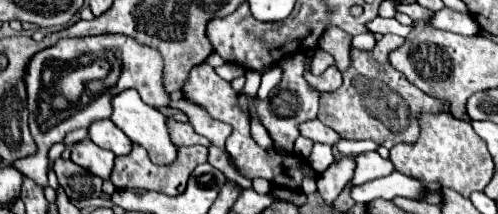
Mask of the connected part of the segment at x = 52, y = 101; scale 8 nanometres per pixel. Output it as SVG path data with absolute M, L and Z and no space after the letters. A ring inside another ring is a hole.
M94 35L94 37L80 37L80 39L62 39L54 47L36 53L26 69L26 89L28 89L28 109L30 109L30 131L34 131L38 153L16 161L16 169L22 171L26 177L34 179L38 185L46 187L48 185L48 177L46 177L48 149L54 143L62 141L64 135L70 133L72 129L78 129L78 127L86 129L92 121L110 117L112 97L126 89L136 89L140 93L142 101L156 109L172 107L170 95L164 89L162 69L164 69L162 55L152 47L132 41L132 37L128 37L128 35Z

